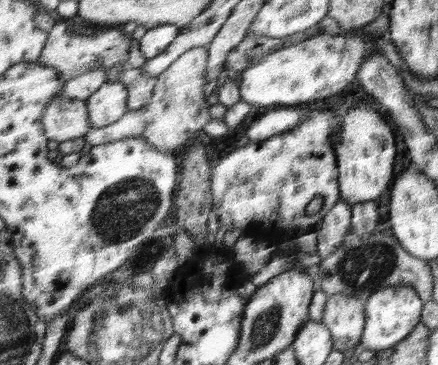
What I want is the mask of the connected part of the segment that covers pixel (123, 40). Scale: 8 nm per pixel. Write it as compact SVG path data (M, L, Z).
M79 18L60 20L50 31L47 48L43 51L41 57L40 66L45 69L56 68L59 74L59 80L68 82L92 68L106 68L106 70L112 70L116 68L118 64L126 64L129 58L129 48L131 42L134 40L133 36L124 33L123 26L107 26L102 27L100 25L92 25L88 27L95 27L97 34L95 36L86 36L86 34L78 34L74 32L72 28L78 23L80 25Z

